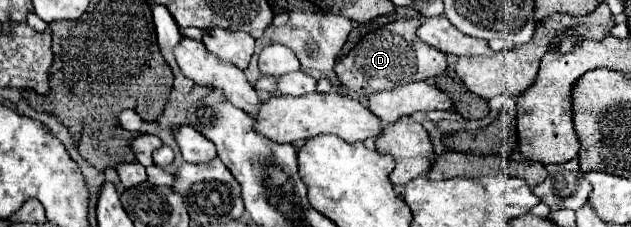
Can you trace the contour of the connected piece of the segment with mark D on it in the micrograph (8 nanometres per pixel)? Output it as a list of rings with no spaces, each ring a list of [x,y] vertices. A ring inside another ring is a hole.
[[[400,19],[362,37],[360,43],[334,67],[340,85],[358,95],[372,95],[410,81],[424,81],[442,75],[446,71],[446,55],[420,41],[416,35],[418,27],[420,19]]]

